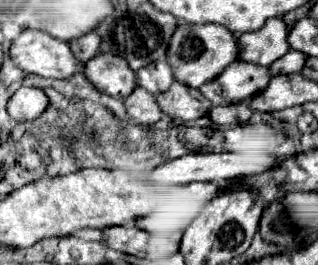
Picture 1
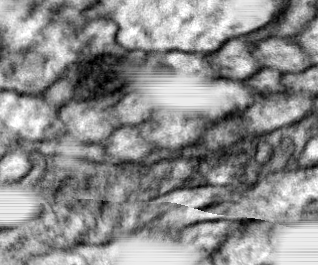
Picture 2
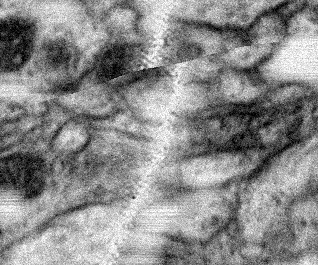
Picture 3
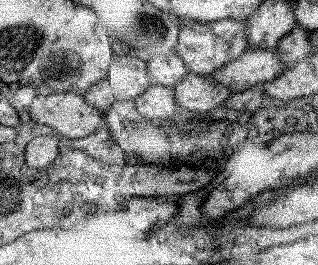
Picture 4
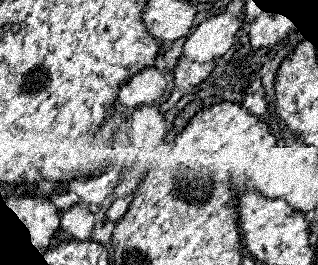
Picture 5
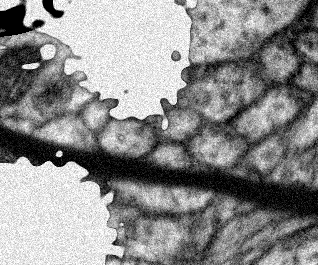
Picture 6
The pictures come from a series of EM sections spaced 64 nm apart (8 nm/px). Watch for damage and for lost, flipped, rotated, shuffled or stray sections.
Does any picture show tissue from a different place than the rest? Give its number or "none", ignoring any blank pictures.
5

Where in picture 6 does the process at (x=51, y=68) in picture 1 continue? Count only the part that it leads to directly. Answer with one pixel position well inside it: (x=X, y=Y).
(x=66, y=138)

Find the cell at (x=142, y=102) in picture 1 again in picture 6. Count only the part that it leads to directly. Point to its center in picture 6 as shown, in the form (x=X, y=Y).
(x=170, y=157)

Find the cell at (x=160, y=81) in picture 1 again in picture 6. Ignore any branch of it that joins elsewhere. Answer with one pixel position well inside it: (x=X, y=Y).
(x=178, y=125)

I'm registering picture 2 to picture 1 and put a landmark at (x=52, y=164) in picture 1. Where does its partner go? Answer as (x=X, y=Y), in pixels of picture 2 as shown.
(x=88, y=234)

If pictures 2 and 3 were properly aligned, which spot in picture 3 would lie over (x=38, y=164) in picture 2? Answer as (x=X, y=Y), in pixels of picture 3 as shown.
(x=93, y=139)

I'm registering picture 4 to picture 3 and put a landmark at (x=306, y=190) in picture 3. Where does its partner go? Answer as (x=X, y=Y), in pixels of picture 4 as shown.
(x=275, y=193)

